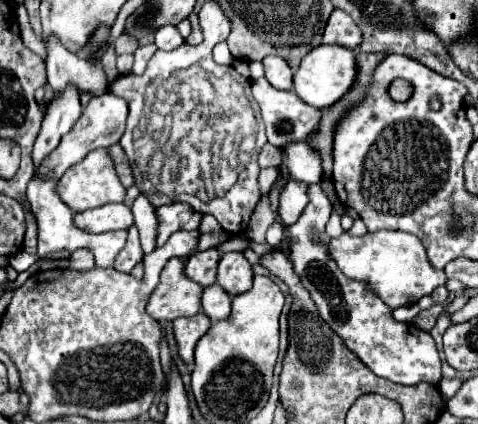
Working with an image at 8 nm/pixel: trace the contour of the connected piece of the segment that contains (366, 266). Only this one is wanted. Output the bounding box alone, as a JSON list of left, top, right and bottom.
[329,230,447,310]

